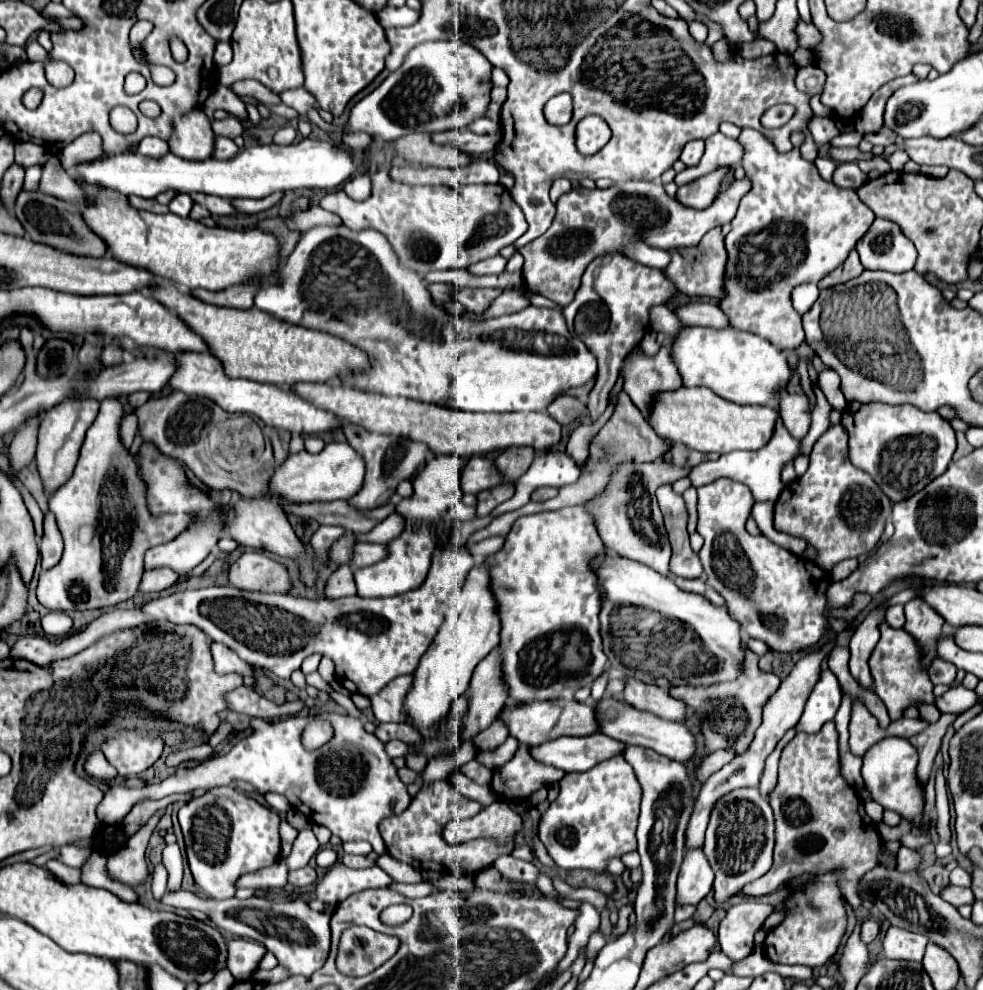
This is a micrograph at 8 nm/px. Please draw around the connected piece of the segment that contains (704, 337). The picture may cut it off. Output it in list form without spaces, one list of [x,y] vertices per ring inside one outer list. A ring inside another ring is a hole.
[[[687,326],[675,336],[673,358],[685,386],[707,386],[735,404],[775,404],[775,400],[787,392],[791,382],[791,366],[783,352],[769,340],[737,328],[713,330]]]

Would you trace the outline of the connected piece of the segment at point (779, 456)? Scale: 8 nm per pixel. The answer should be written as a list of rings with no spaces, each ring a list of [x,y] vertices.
[[[785,426],[777,428],[777,436],[773,436],[773,440],[757,450],[757,452],[729,452],[725,456],[721,456],[719,460],[715,462],[705,462],[705,464],[699,464],[699,466],[693,466],[689,470],[689,480],[691,480],[691,486],[699,488],[703,484],[709,484],[713,480],[717,480],[719,476],[725,476],[725,478],[733,478],[737,482],[743,482],[745,486],[751,488],[753,496],[757,502],[775,502],[783,490],[783,480],[781,480],[781,470],[783,470],[783,464],[789,464],[793,462],[797,456],[803,454],[803,446],[801,446],[801,440],[793,438]]]

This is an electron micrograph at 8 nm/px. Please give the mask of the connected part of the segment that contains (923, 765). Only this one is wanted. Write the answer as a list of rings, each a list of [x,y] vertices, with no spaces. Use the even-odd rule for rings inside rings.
[[[941,714],[941,720],[937,724],[931,724],[927,726],[921,734],[917,736],[911,736],[909,742],[917,748],[917,754],[919,754],[919,764],[917,764],[917,780],[921,784],[921,788],[927,786],[929,782],[929,774],[933,770],[933,762],[935,762],[935,756],[937,756],[937,750],[941,746],[941,738],[947,730],[947,726],[955,720],[953,714]]]

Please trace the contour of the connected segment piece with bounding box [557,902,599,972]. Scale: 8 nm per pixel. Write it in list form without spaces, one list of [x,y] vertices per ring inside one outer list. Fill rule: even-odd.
[[[579,902],[577,920],[575,920],[575,934],[573,934],[573,938],[569,938],[567,956],[565,956],[565,960],[561,960],[557,972],[563,972],[563,970],[567,970],[571,966],[571,962],[579,954],[579,948],[587,944],[589,934],[595,928],[599,928],[599,910],[593,904],[589,904],[589,902]]]

